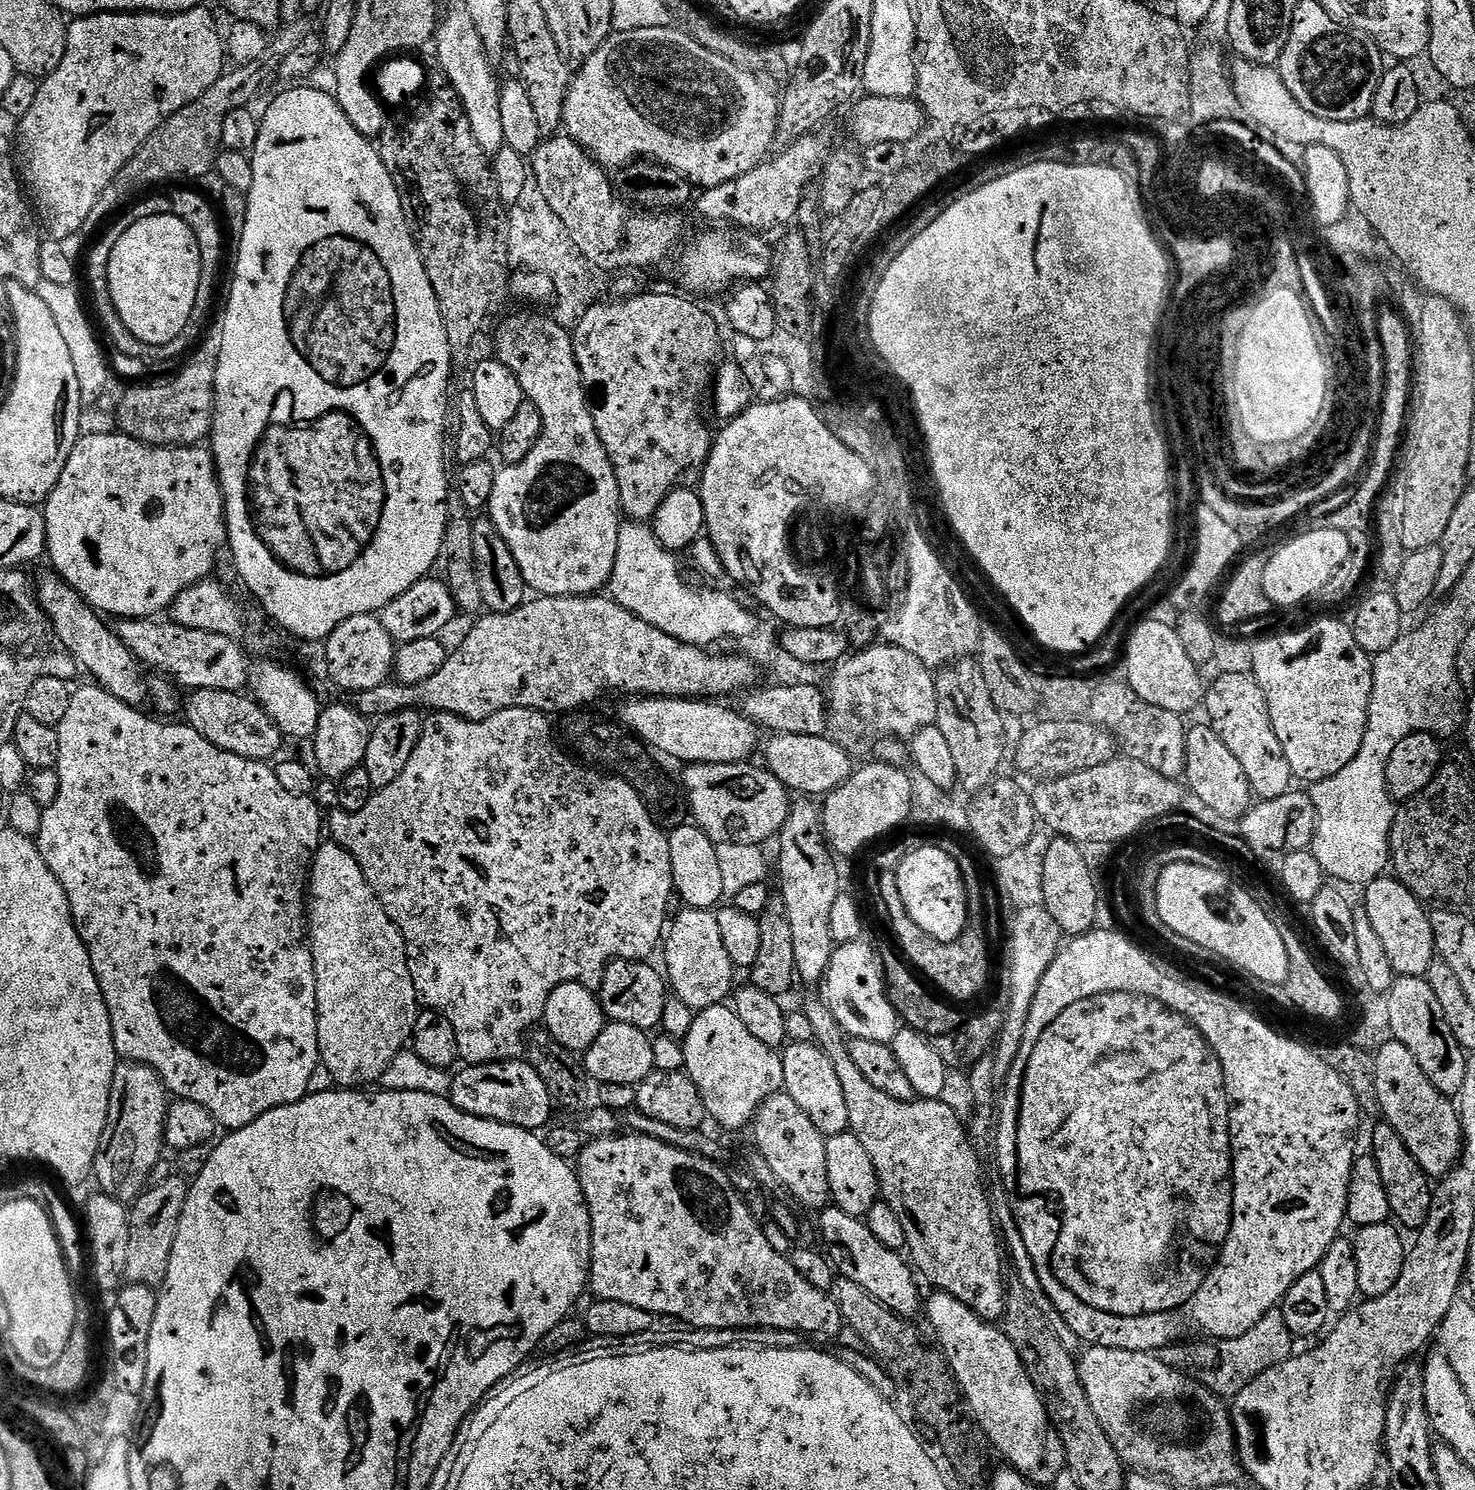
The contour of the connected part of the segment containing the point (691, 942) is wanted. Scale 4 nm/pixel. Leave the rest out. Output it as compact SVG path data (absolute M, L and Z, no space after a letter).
M688 908L677 918L676 925L674 924L675 920L663 941L662 953L664 952L666 980L675 999L694 1010L723 1005L727 1001L724 999L733 995L738 969L730 954L726 954L726 942L722 940L719 915L712 910Z

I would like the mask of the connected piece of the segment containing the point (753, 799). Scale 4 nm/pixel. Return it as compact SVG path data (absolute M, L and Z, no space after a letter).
M694 764L683 769L691 819L716 844L765 845L791 819L792 794L783 782L767 770L746 769L731 764Z

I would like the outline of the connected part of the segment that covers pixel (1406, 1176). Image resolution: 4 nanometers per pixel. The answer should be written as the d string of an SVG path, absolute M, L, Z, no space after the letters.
M1380 1122L1380 1125L1372 1132L1370 1155L1378 1166L1382 1186L1386 1186L1386 1199L1389 1200L1392 1211L1391 1219L1403 1229L1419 1231L1424 1227L1426 1218L1430 1214L1434 1191L1433 1181L1422 1170L1422 1166L1418 1166L1406 1142L1402 1142L1402 1134L1398 1134L1398 1130L1394 1130L1386 1122Z

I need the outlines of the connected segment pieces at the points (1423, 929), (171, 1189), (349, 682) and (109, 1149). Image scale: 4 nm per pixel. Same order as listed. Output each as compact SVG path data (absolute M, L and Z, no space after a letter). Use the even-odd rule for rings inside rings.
M1385 874L1363 889L1362 906L1383 943L1390 965L1397 977L1427 977L1432 961L1437 959L1434 930L1429 909L1395 875Z
M164 1180L157 1188L149 1187L131 1205L130 1222L130 1258L126 1258L124 1275L128 1284L145 1284L155 1289L163 1285L170 1270L170 1254L174 1250L176 1235L180 1229L180 1219L188 1201L189 1181ZM152 1188L152 1189L151 1189Z
M375 615L355 616L339 625L326 642L328 661L326 667L332 683L341 692L355 694L374 690L393 679L398 645Z
M131 1062L121 1063L117 1067L112 1083L112 1101L108 1107L106 1143L103 1145L100 1155L96 1157L94 1169L95 1183L100 1183L99 1191L103 1195L121 1202L132 1202L145 1191L146 1185L149 1183L147 1180L151 1178L152 1171L155 1170L156 1163L160 1160L160 1151L165 1151L166 1148L164 1123L168 1117L169 1103L170 1093L168 1088L153 1068L147 1068L145 1064L133 1064Z

